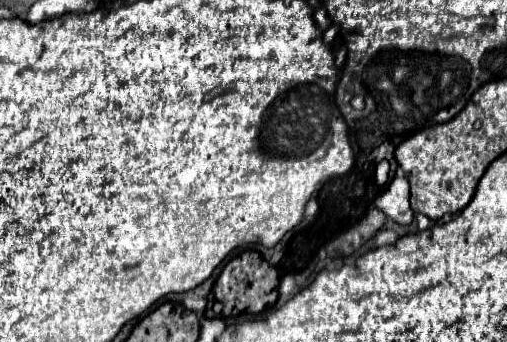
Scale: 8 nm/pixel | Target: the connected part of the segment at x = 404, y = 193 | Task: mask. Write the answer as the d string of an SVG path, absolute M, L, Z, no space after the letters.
M396 176L390 188L376 198L376 208L384 212L394 222L406 226L414 220L414 212L410 208L410 186L404 176Z

